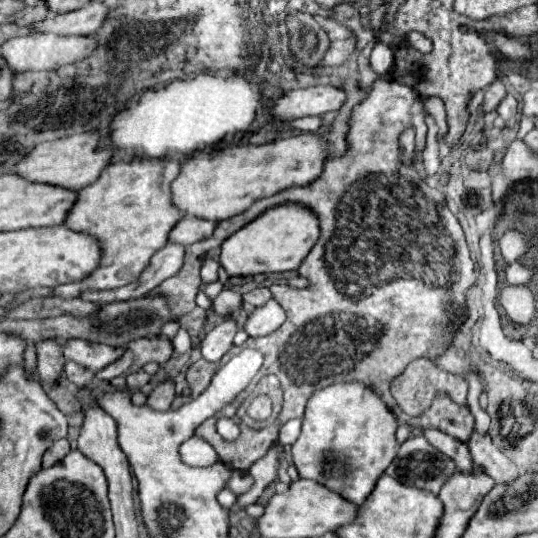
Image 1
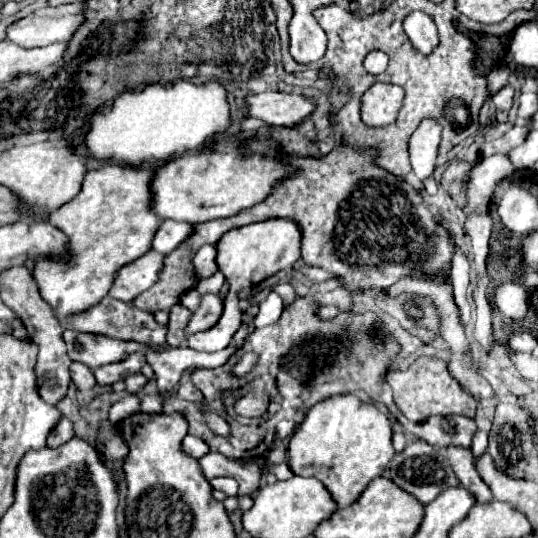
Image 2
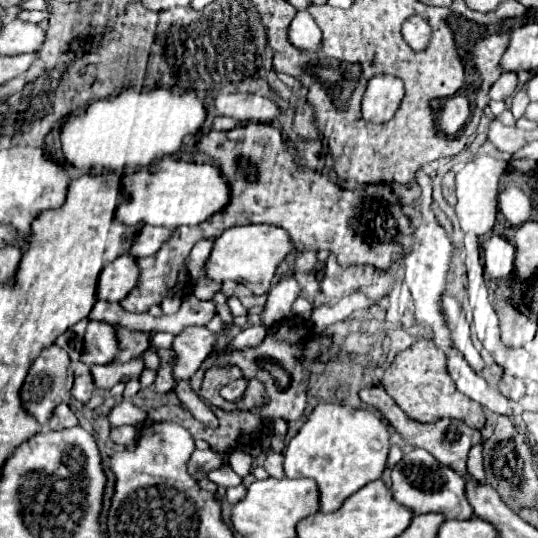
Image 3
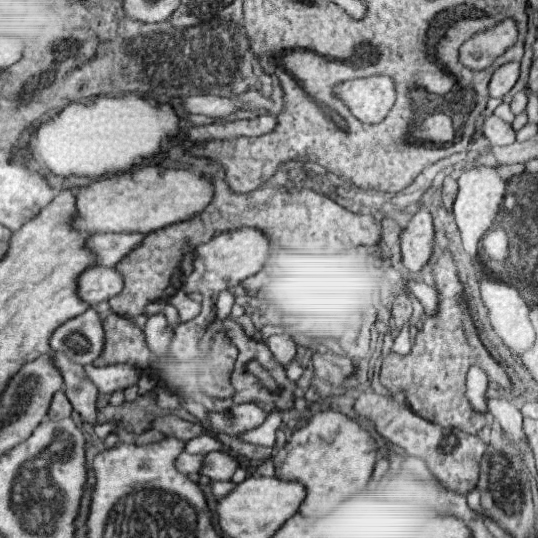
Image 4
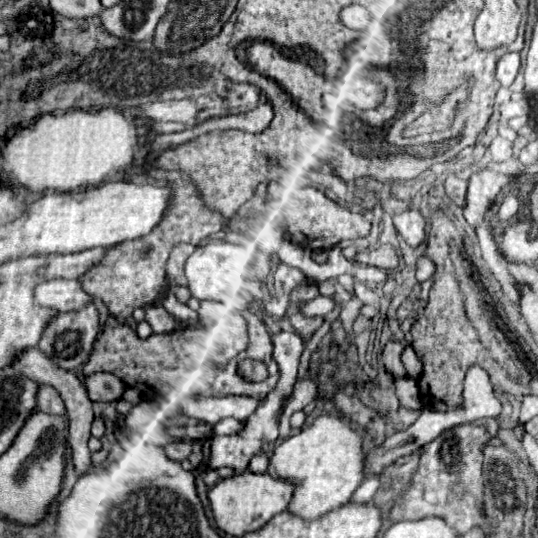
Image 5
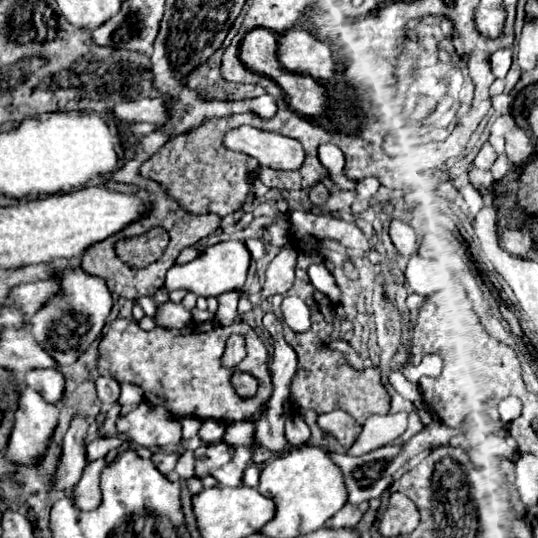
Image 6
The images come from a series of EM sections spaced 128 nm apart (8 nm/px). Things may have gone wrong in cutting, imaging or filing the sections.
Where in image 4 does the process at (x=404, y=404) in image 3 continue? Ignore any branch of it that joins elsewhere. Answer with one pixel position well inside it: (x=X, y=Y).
(x=433, y=375)

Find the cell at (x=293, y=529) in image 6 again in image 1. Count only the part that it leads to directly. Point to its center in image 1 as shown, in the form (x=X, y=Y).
(x=348, y=440)

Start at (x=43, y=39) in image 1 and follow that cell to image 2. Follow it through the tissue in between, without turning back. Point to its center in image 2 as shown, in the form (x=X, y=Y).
(x=7, y=61)

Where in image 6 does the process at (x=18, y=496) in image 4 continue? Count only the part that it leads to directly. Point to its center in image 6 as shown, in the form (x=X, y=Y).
(x=35, y=420)

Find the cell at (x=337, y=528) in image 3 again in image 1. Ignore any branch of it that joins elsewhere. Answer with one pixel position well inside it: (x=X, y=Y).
(x=393, y=524)

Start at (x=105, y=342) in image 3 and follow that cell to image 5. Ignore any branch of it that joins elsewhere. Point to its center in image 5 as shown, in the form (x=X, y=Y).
(x=68, y=339)

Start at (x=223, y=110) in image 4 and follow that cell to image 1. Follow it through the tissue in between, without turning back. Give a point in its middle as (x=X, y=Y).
(x=310, y=102)

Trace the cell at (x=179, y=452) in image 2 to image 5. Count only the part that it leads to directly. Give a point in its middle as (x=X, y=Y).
(x=133, y=526)

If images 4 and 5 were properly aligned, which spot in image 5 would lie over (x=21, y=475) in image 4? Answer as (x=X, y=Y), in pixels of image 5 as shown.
(x=16, y=482)

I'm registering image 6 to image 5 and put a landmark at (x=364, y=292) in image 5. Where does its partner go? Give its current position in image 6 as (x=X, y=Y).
(x=361, y=305)

